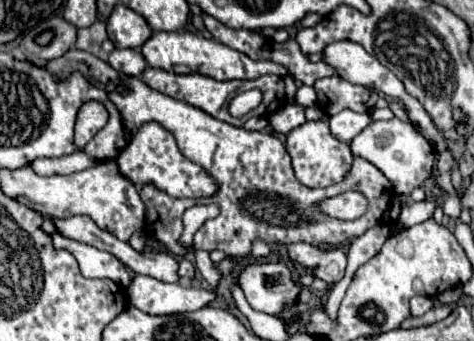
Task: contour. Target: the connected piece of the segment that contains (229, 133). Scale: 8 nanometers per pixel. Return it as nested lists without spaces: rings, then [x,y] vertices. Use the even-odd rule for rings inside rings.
[[[69,49],[63,57],[51,59],[45,63],[45,69],[53,75],[65,75],[75,63],[81,61],[87,67],[87,77],[101,87],[109,99],[115,103],[115,107],[121,113],[125,135],[131,139],[137,129],[149,121],[157,121],[161,127],[173,133],[179,151],[191,159],[193,163],[199,163],[217,183],[217,191],[211,195],[211,199],[173,199],[163,191],[157,191],[153,185],[143,185],[139,195],[147,207],[147,227],[153,233],[153,237],[167,247],[167,251],[175,255],[185,255],[187,251],[177,243],[179,235],[183,233],[181,215],[187,207],[193,203],[217,203],[221,207],[221,213],[215,219],[209,219],[203,223],[203,227],[195,235],[195,247],[213,251],[219,249],[225,255],[245,255],[251,251],[251,241],[255,237],[265,239],[267,243],[279,243],[279,245],[291,245],[291,243],[309,243],[309,245],[321,245],[331,243],[339,245],[343,241],[349,241],[353,237],[363,235],[369,227],[375,227],[381,223],[381,217],[385,209],[389,207],[389,201],[393,197],[393,187],[389,179],[369,161],[355,157],[355,163],[351,165],[349,173],[341,183],[329,185],[325,189],[309,189],[301,185],[295,179],[291,159],[283,147],[283,141],[261,131],[247,131],[243,127],[233,127],[223,121],[213,119],[205,111],[191,107],[187,103],[181,103],[165,93],[159,93],[145,85],[137,77],[123,75],[115,71],[109,63],[97,59],[95,55],[79,49]],[[349,187],[357,187],[367,199],[369,199],[369,211],[355,221],[337,221],[329,219],[327,215],[321,215],[319,211],[313,211],[313,203],[317,199],[325,199],[329,195],[335,195],[337,191],[347,191]]]

